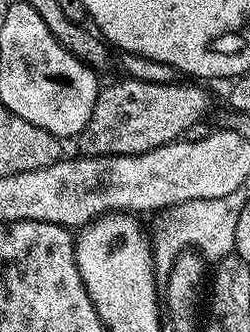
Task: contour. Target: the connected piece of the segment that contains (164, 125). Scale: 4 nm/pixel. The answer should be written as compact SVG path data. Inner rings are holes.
M132 77L123 81L99 89L92 108L92 120L88 120L76 139L83 155L99 158L143 154L152 148L177 142L192 124L203 121L210 110L210 94L202 87L205 85L191 84L186 80L146 83Z

